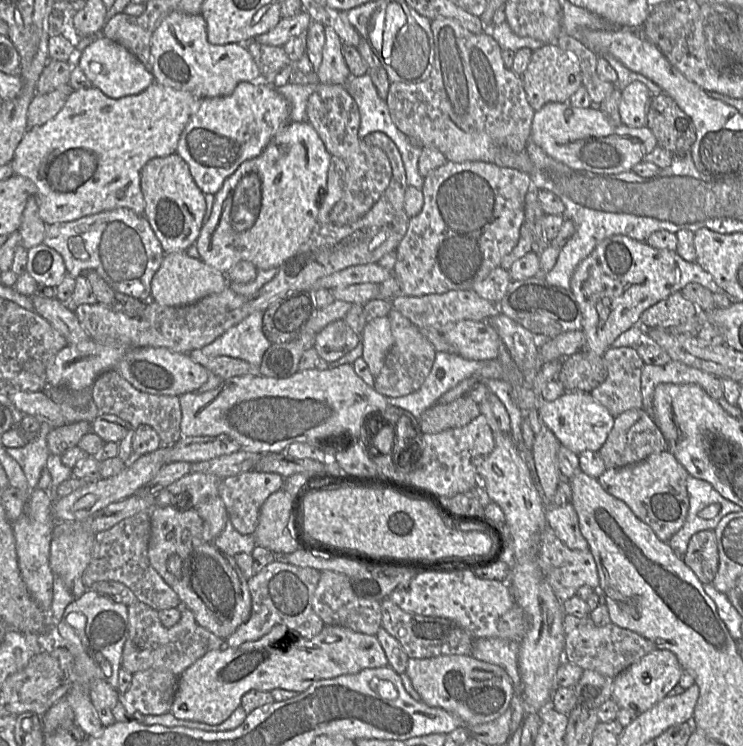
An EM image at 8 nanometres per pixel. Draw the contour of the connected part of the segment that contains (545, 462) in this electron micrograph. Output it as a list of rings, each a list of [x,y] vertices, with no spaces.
[[[543,426],[541,431],[535,435],[532,447],[535,468],[544,493],[544,502],[550,500],[563,478],[558,465],[558,450],[561,446],[555,434]]]

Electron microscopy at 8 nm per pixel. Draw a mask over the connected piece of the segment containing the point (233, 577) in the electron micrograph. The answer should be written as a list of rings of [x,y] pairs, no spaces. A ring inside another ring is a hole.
[[[189,498],[174,500],[174,506],[153,507],[150,511],[151,535],[148,558],[151,566],[191,610],[195,621],[224,641],[251,614],[251,594],[234,558],[218,550],[204,538],[203,520],[196,509],[191,509]],[[178,555],[183,561],[182,575],[177,577],[167,569],[167,560]]]

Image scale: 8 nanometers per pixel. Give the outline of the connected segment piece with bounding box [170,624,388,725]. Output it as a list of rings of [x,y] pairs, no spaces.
[[[278,624],[258,640],[225,650],[209,651],[185,669],[179,675],[170,713],[177,719],[216,725],[240,706],[242,696],[250,690],[270,692],[284,689],[299,694],[321,680],[385,666],[388,666],[387,657],[374,635],[325,625],[319,635],[306,639]]]

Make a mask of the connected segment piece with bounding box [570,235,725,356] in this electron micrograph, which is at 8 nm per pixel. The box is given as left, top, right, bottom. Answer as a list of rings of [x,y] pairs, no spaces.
[[[625,235],[606,238],[581,261],[571,278],[570,290],[582,313],[582,331],[586,338],[583,350],[604,356],[618,336],[639,324],[640,317],[645,310],[668,298],[671,294],[681,291],[690,283],[701,284],[712,293],[725,293],[699,264],[684,260],[676,251],[656,249],[646,242],[637,241]]]

